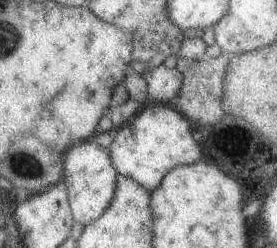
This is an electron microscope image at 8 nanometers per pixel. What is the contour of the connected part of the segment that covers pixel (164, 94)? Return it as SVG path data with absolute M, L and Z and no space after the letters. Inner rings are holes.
M161 64L145 72L148 83L148 103L172 105L183 85L182 73L177 68L167 68Z

